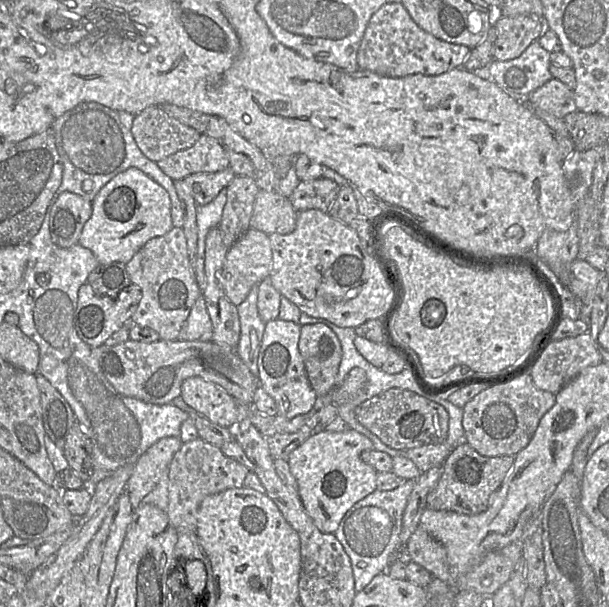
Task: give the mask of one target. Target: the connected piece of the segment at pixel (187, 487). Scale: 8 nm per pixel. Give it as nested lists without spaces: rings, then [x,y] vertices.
[[[199,438],[183,443],[174,454],[168,467],[169,499],[166,512],[171,525],[178,533],[175,554],[179,560],[198,559],[204,562],[208,574],[208,570],[211,569],[210,563],[195,534],[199,507],[202,501],[210,495],[242,488],[249,472],[249,468],[224,455],[220,447]]]

